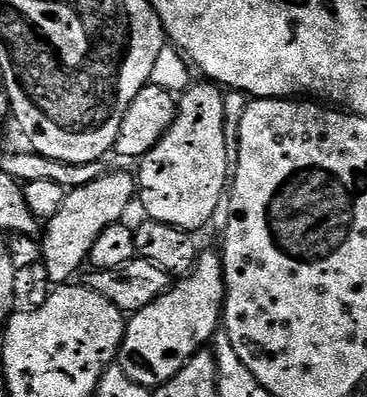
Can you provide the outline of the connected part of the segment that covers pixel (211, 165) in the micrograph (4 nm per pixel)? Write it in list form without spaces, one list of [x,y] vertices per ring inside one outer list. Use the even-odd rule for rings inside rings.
[[[191,84],[189,89],[181,94],[176,105],[172,127],[137,162],[136,197],[142,201],[142,209],[147,218],[160,223],[168,223],[177,229],[199,231],[211,224],[213,211],[219,206],[219,200],[224,195],[224,179],[228,176],[228,147],[225,145],[225,96],[217,84]]]

